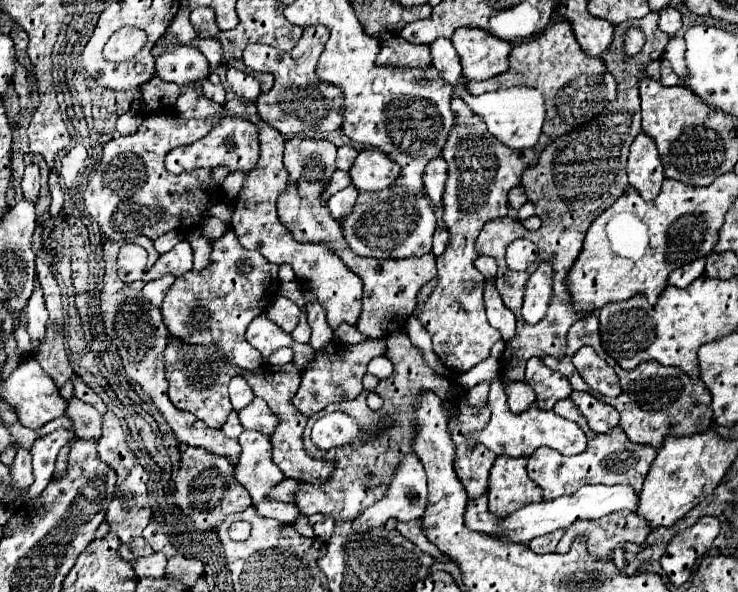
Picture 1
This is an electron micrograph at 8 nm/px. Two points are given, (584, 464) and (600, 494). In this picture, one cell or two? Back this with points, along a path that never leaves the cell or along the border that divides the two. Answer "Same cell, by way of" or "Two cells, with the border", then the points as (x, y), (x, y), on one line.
Two cells, with the border (543, 500), (550, 502), (562, 495), (571, 495), (587, 484), (607, 486), (628, 484), (633, 485), (638, 491)

